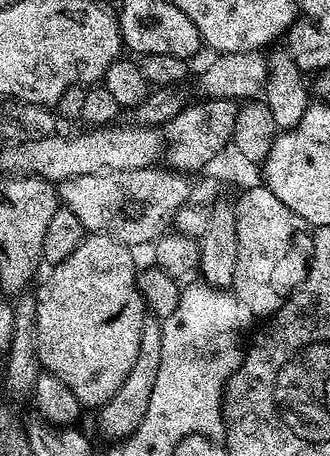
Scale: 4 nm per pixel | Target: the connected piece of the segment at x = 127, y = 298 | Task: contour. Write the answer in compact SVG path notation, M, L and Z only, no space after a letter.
M105 233L85 236L80 246L51 270L52 274L34 293L37 305L36 351L41 370L61 381L85 410L99 410L100 406L114 399L118 387L126 383L134 359L138 359L146 310L136 287L138 264L132 253L129 246Z

